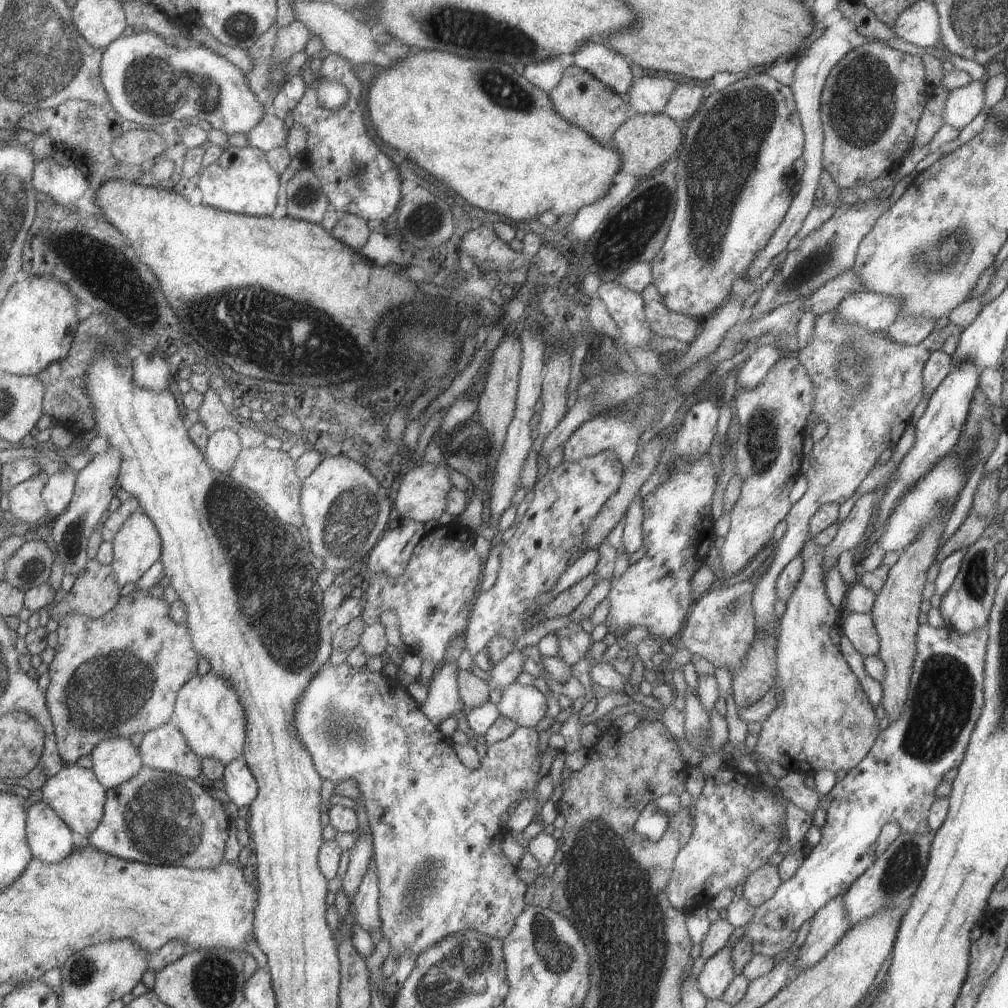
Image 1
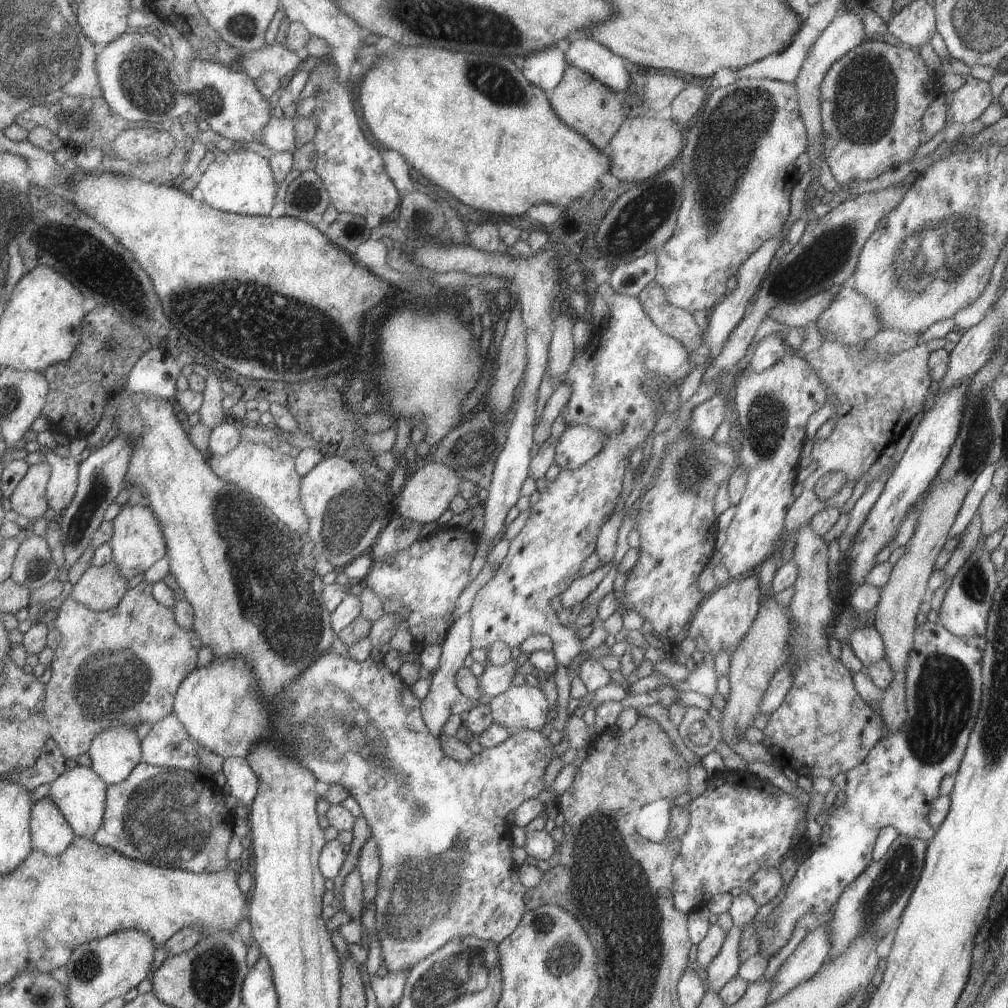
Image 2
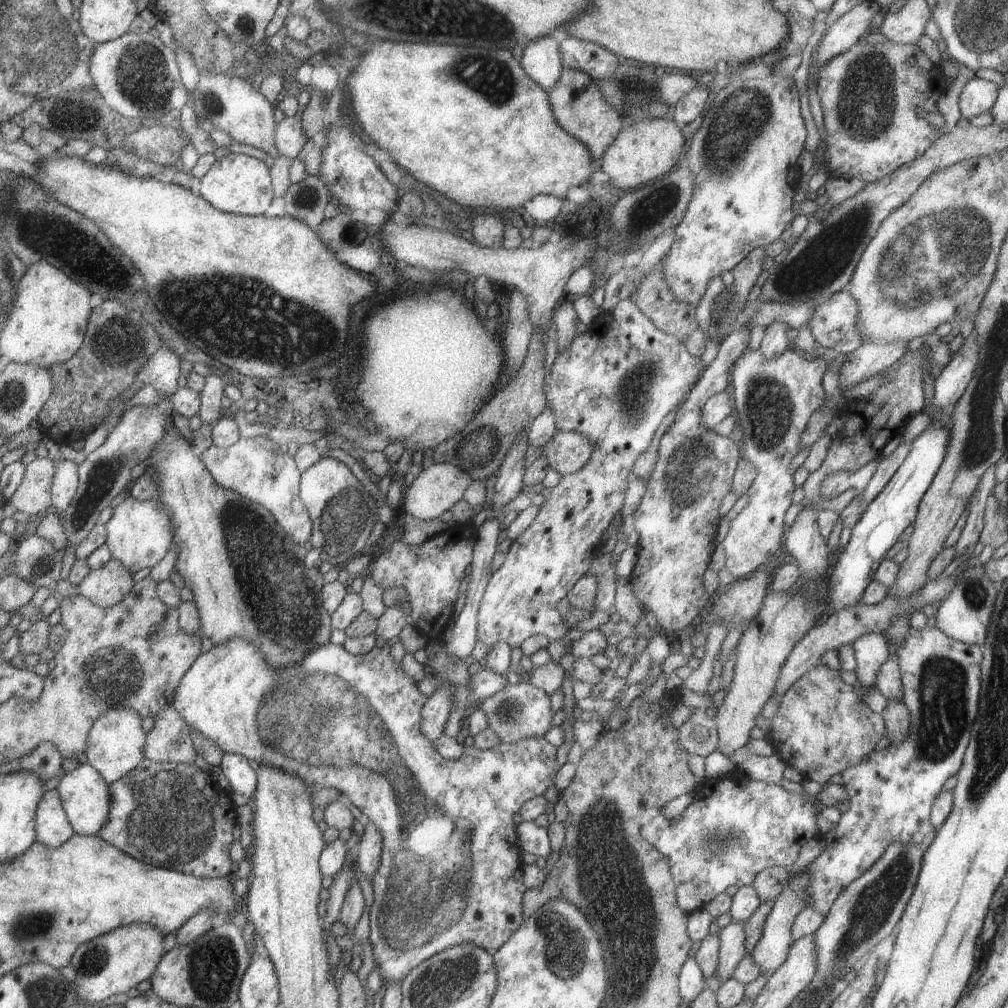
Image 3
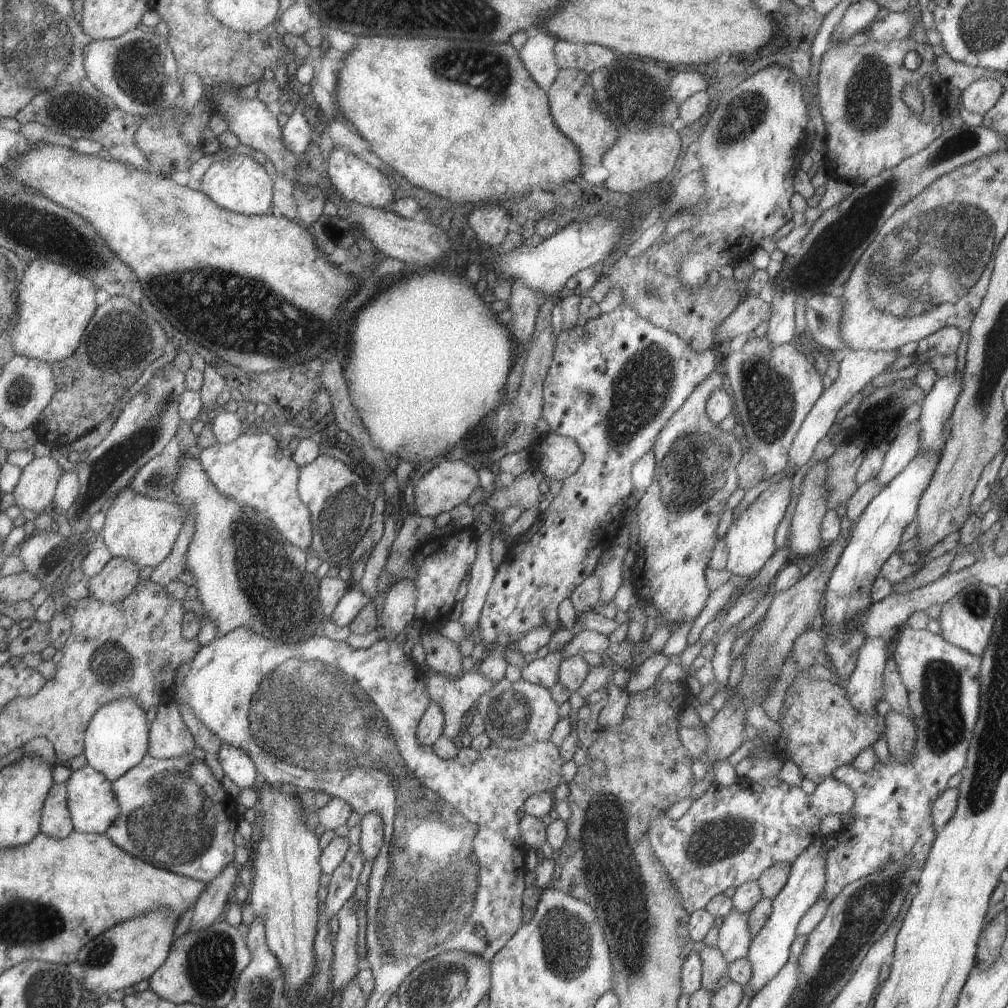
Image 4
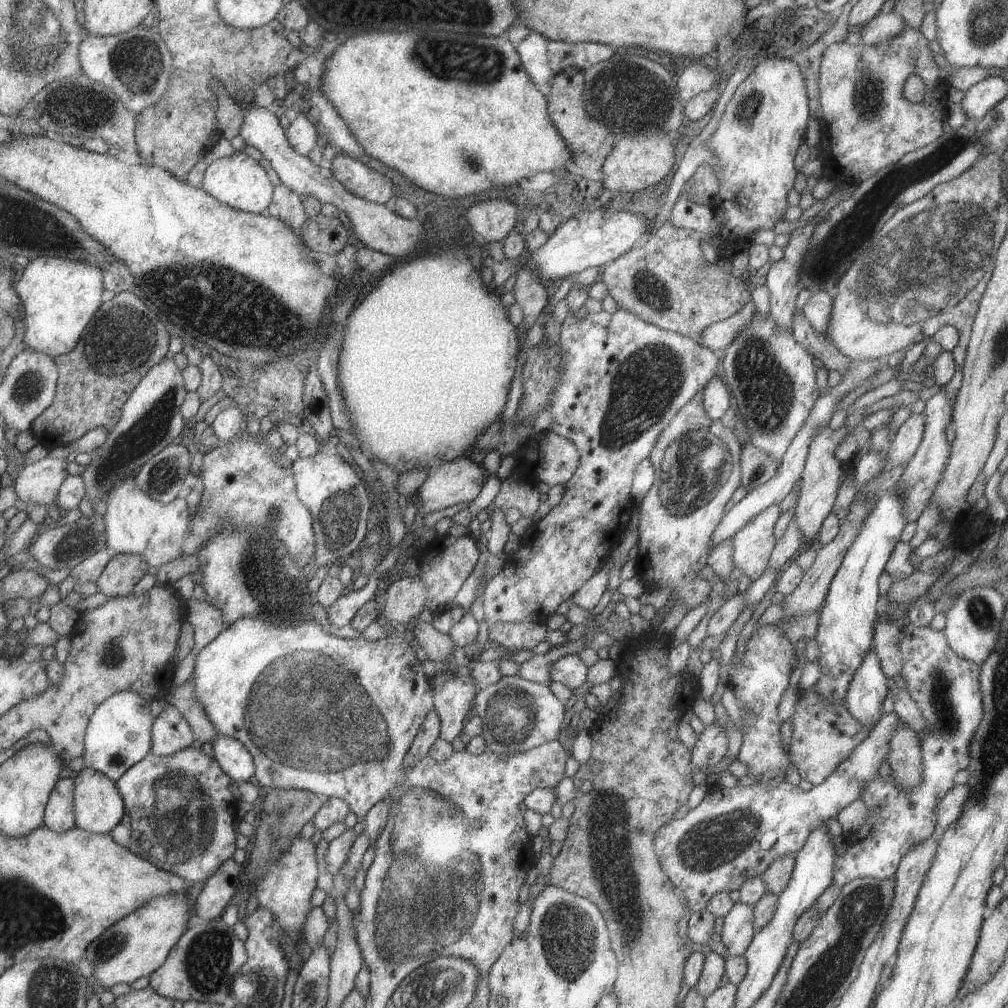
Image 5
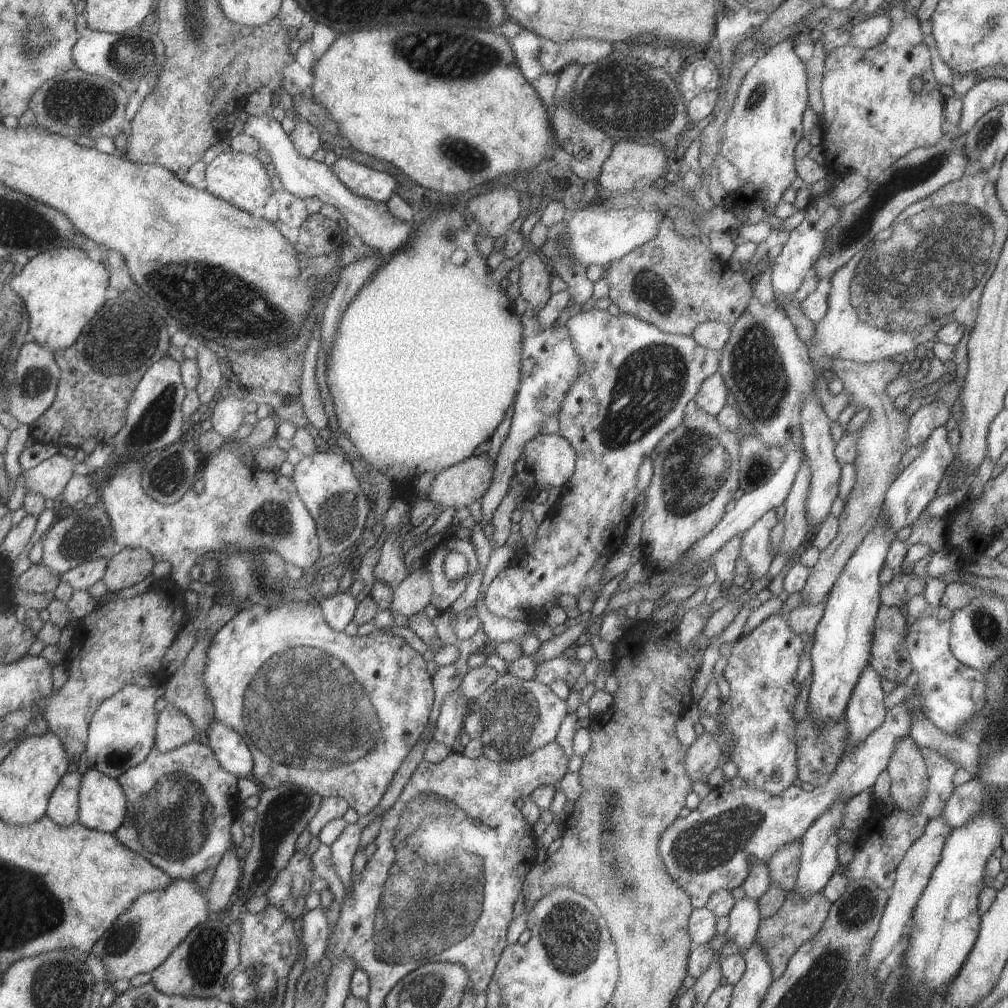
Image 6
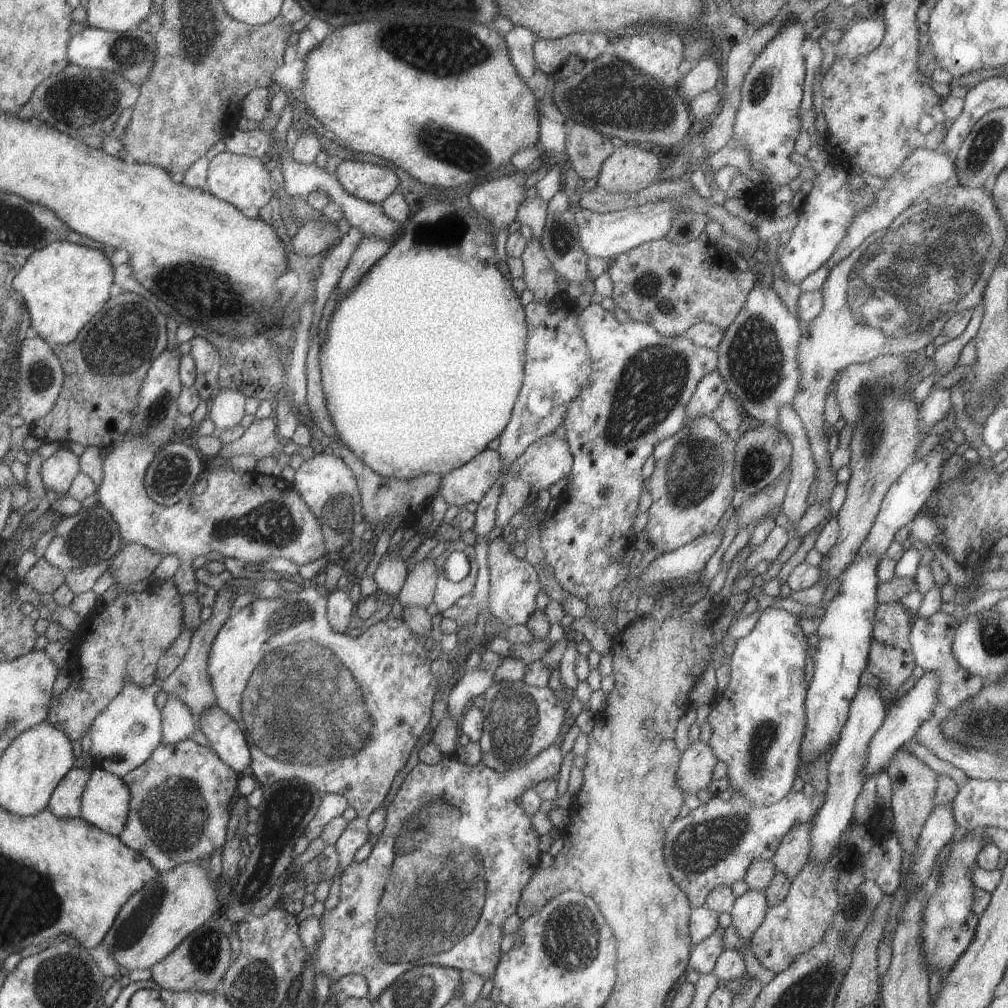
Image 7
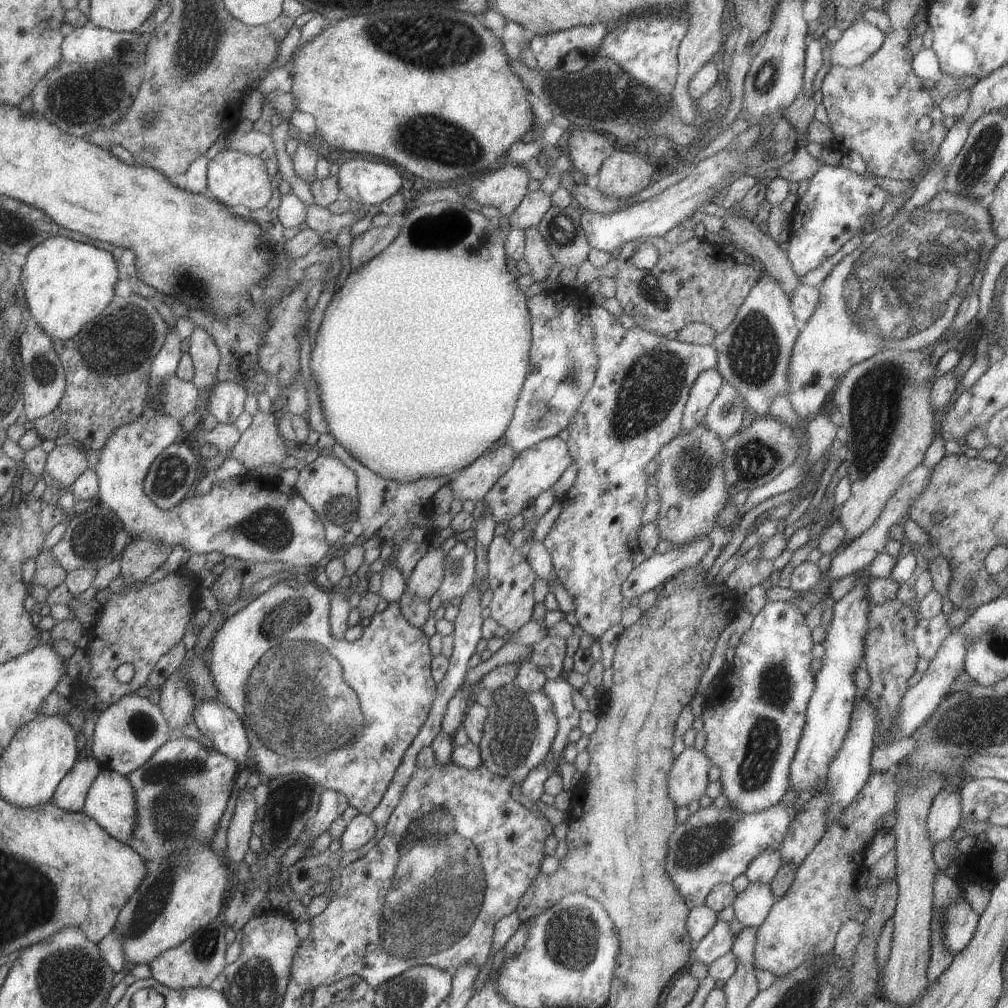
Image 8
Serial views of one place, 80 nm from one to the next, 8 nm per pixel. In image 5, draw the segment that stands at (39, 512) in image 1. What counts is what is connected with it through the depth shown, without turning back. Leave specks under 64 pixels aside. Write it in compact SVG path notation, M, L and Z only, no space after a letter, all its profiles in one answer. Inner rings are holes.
M43 457L22 467L14 484L17 498L27 504L45 506L55 502L58 488L68 475L66 464L65 458Z

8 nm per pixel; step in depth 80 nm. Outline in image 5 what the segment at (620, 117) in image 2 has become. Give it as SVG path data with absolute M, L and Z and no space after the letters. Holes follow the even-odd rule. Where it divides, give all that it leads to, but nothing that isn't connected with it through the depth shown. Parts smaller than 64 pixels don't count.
M567 67L553 76L551 87L545 92L546 109L555 130L561 135L570 154L570 159L579 170L602 168L605 157L611 152L616 139L605 125L591 118L584 109L582 101L584 78L583 71L575 67Z

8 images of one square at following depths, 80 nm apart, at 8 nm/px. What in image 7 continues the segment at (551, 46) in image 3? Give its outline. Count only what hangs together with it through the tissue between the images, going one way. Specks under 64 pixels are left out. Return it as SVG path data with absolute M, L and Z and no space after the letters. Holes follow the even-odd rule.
M515 26L502 35L505 41L510 63L526 81L531 80L534 68L533 43L537 37L527 28Z

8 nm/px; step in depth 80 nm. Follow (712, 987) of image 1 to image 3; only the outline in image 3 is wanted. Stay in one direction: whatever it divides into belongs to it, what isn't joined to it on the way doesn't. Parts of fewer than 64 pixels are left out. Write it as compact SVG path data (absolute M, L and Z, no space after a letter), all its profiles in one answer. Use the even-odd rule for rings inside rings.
M731 921L718 932L718 962L715 966L717 980L726 981L731 978L735 966L747 955L745 952L745 936L743 923Z

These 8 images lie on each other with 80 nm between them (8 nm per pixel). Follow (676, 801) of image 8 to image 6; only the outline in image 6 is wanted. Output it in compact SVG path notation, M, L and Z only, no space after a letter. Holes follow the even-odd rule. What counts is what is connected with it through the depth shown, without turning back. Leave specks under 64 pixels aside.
M703 732L686 748L684 771L691 782L706 782L707 776L722 761L722 752L715 735Z

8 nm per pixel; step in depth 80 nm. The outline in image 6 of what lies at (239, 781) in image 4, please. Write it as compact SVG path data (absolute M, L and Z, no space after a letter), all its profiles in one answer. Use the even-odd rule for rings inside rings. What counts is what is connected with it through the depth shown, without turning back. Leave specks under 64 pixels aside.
M213 718L204 733L214 758L227 772L234 774L238 779L251 775L252 756L236 730Z

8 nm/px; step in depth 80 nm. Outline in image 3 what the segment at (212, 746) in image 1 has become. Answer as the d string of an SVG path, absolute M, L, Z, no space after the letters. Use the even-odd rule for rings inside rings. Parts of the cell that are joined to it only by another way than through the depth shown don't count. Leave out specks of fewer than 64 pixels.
M231 638L229 642L225 642L221 646L212 646L211 650L200 653L175 688L173 708L189 728L193 728L201 736L209 738L209 742L219 746L222 753L239 754L240 757L252 761L255 765L261 764L263 766L265 764L265 766L273 766L275 770L279 768L283 772L289 772L297 778L301 778L310 788L317 784L317 786L339 790L342 800L351 802L375 826L375 830L379 830L383 844L379 868L375 870L375 876L371 878L373 902L371 902L369 913L369 942L379 976L387 984L401 983L409 970L418 966L419 962L449 946L465 942L471 942L493 955L493 952L502 946L503 942L506 942L509 936L521 926L524 919L522 898L526 889L522 882L523 863L519 856L520 846L513 816L523 803L541 795L552 786L556 774L556 748L549 744L543 736L529 736L529 738L523 738L517 742L499 742L491 749L464 748L463 754L457 759L441 758L433 749L433 741L427 740L419 728L421 706L423 706L426 697L417 690L416 682L407 674L403 674L401 663L395 662L389 656L390 648L386 645L380 643L363 656L353 656L353 654L346 652L341 645L336 646L327 642L311 652L307 652L303 656L301 666L299 664L285 666L283 670L271 670L271 666L267 666L263 654L255 648L257 646L243 642L243 638Z

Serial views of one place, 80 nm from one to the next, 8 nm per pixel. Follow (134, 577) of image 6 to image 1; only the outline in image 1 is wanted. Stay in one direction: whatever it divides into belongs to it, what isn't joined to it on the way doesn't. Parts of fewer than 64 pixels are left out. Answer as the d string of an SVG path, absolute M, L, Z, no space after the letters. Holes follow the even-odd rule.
M89 559L84 566L83 570L80 570L74 576L74 582L68 592L60 593L55 602L54 615L56 617L62 617L63 615L69 613L81 613L85 617L97 618L103 616L108 610L111 610L112 606L115 606L119 595L120 586L115 582L115 579L112 575L112 566L111 565L102 565L99 564L95 559Z

